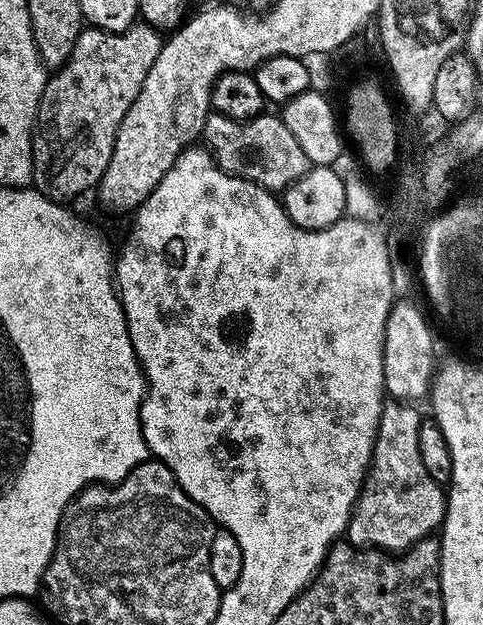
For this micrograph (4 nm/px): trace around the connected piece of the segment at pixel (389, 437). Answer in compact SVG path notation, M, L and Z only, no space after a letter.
M396 400L384 404L379 430L375 432L371 465L347 520L346 544L398 555L442 526L447 495L444 486L437 484L425 471L425 463L421 463L421 451L417 451L421 414L415 409L418 408L414 404Z

